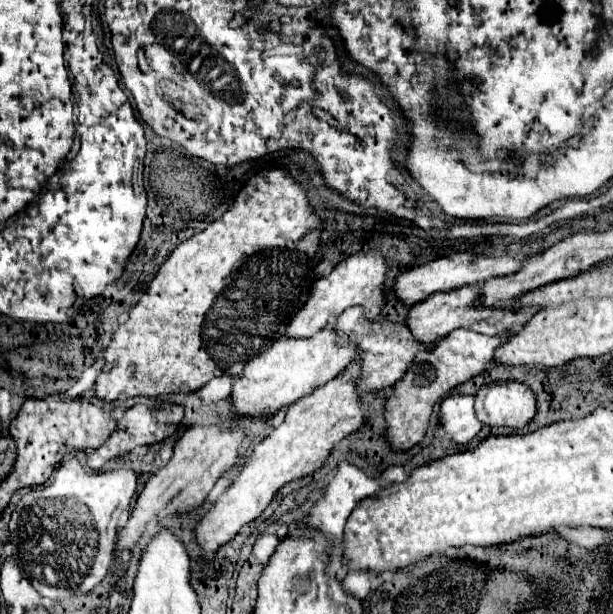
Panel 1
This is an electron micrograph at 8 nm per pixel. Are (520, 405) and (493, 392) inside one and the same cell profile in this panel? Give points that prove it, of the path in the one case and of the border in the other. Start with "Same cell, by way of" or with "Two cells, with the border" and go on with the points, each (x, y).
Same cell, by way of (512, 403)

